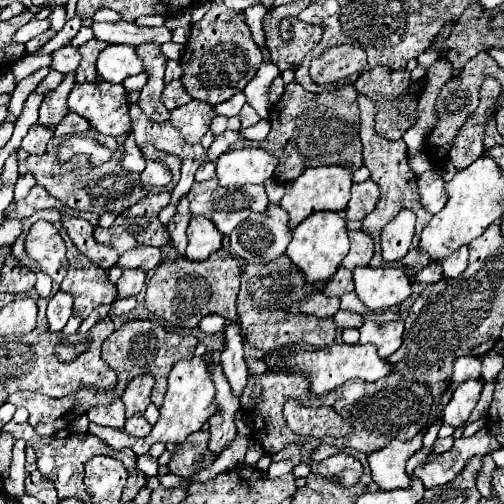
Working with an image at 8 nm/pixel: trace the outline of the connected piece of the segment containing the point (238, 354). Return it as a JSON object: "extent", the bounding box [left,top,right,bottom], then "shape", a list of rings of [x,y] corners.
{"extent":[220,319,248,397],"shape":[[[226,319],[222,333],[224,333],[224,351],[220,353],[220,363],[222,363],[222,369],[228,377],[228,381],[230,381],[232,393],[236,397],[240,397],[240,391],[244,389],[246,377],[248,377],[240,327],[234,319]]]}

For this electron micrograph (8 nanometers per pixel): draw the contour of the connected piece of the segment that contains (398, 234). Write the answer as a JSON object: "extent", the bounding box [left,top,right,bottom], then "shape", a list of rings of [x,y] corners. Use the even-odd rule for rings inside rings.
{"extent":[381,209,416,261],"shape":[[[402,209],[381,232],[381,253],[385,261],[402,259],[410,247],[414,235],[416,215],[410,209]]]}

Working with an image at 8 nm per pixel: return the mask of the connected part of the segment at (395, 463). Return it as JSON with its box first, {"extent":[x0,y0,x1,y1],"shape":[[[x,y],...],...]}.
{"extent":[368,433,422,489],"shape":[[[418,433],[412,441],[394,439],[382,451],[368,455],[372,479],[380,489],[406,489],[412,485],[412,477],[406,473],[406,461],[412,453],[422,447],[422,433]]]}

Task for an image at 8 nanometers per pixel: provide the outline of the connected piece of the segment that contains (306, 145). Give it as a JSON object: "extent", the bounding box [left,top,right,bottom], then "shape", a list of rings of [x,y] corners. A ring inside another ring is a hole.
{"extent":[228,83,362,183],"shape":[[[300,83],[286,85],[286,91],[278,103],[270,109],[270,135],[264,141],[240,141],[230,145],[228,151],[259,147],[278,159],[274,179],[290,183],[300,177],[308,167],[340,165],[350,171],[362,167],[362,147],[358,137],[358,91],[354,85],[338,85],[322,93],[310,93]]]}

